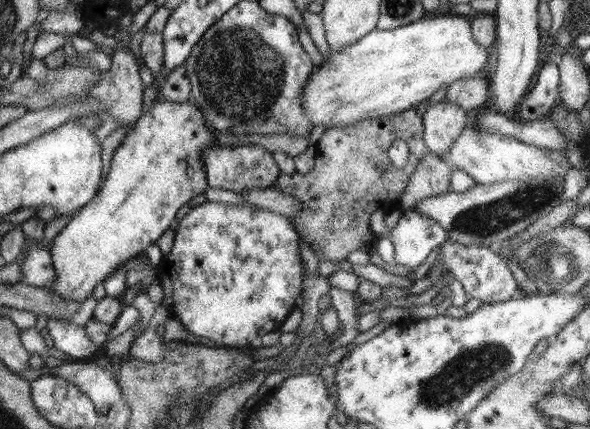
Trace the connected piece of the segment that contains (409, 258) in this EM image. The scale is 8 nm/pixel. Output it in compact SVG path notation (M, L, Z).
M407 210L393 228L390 239L396 264L415 270L431 250L448 239L448 232L433 218Z

